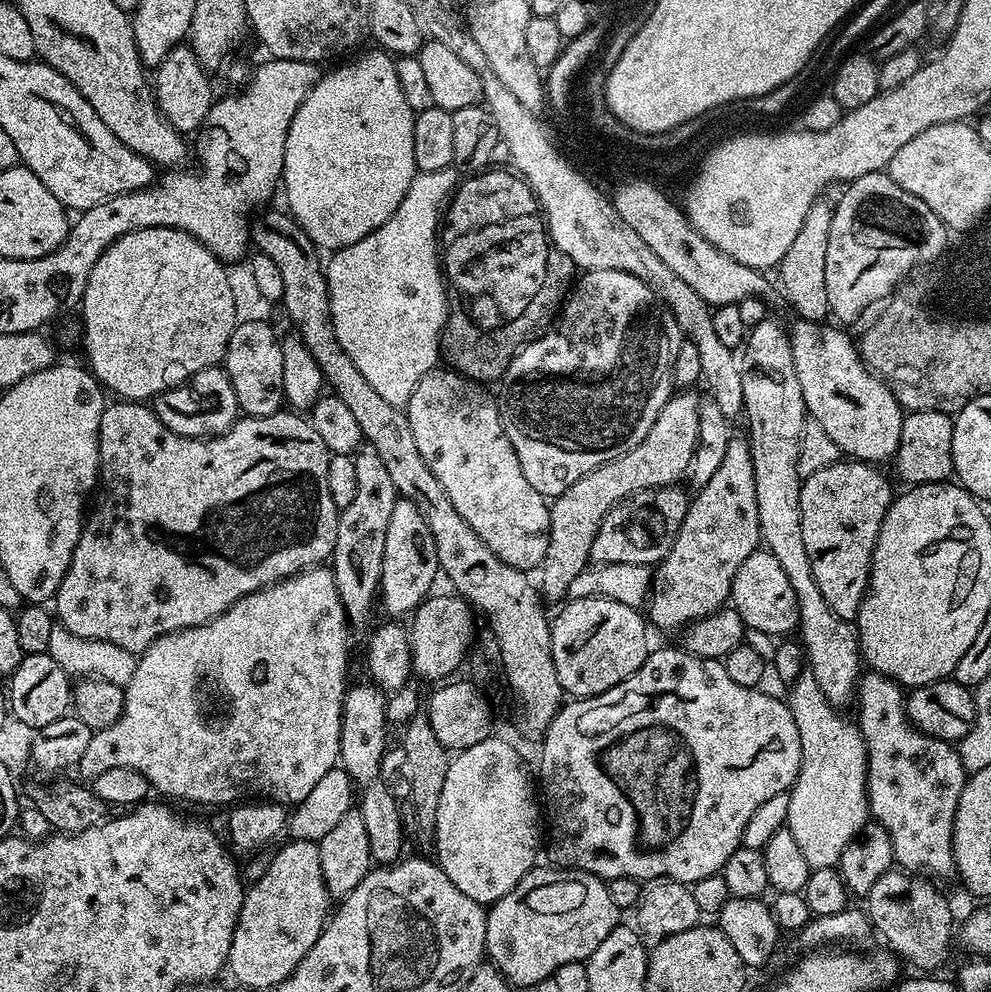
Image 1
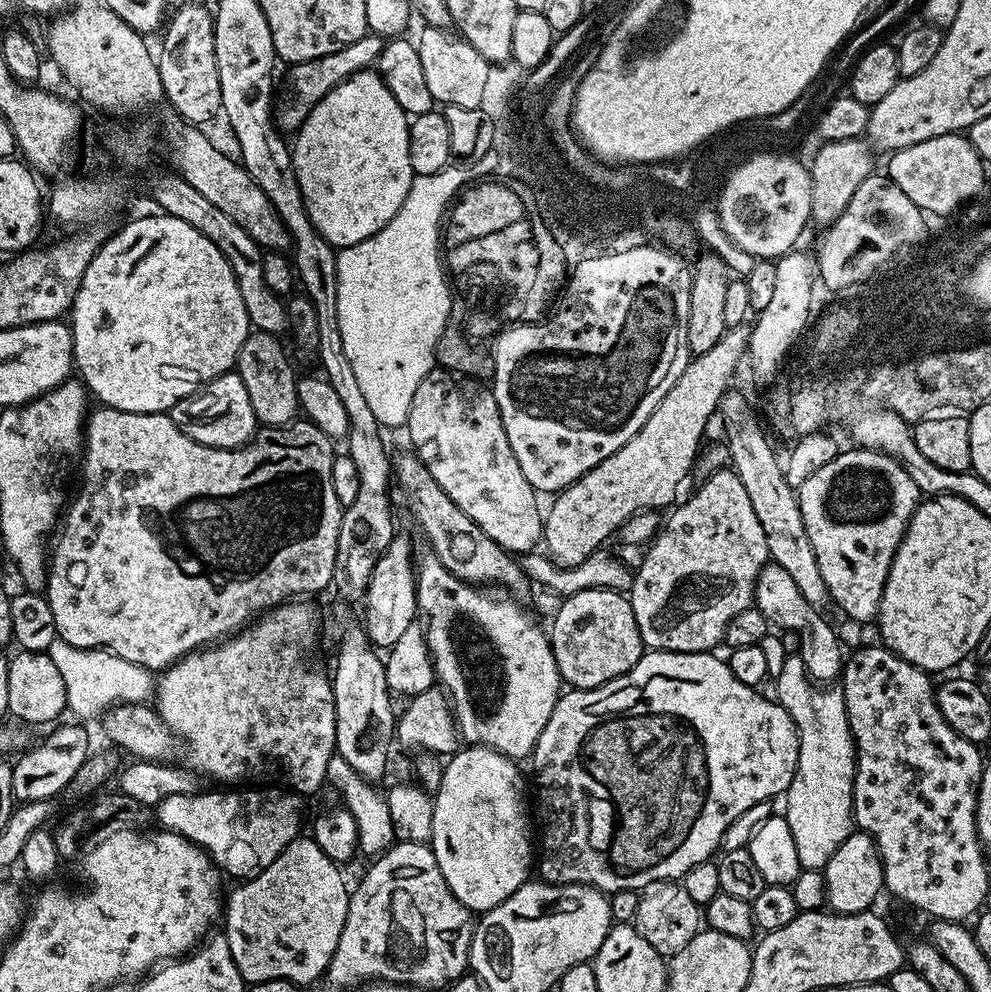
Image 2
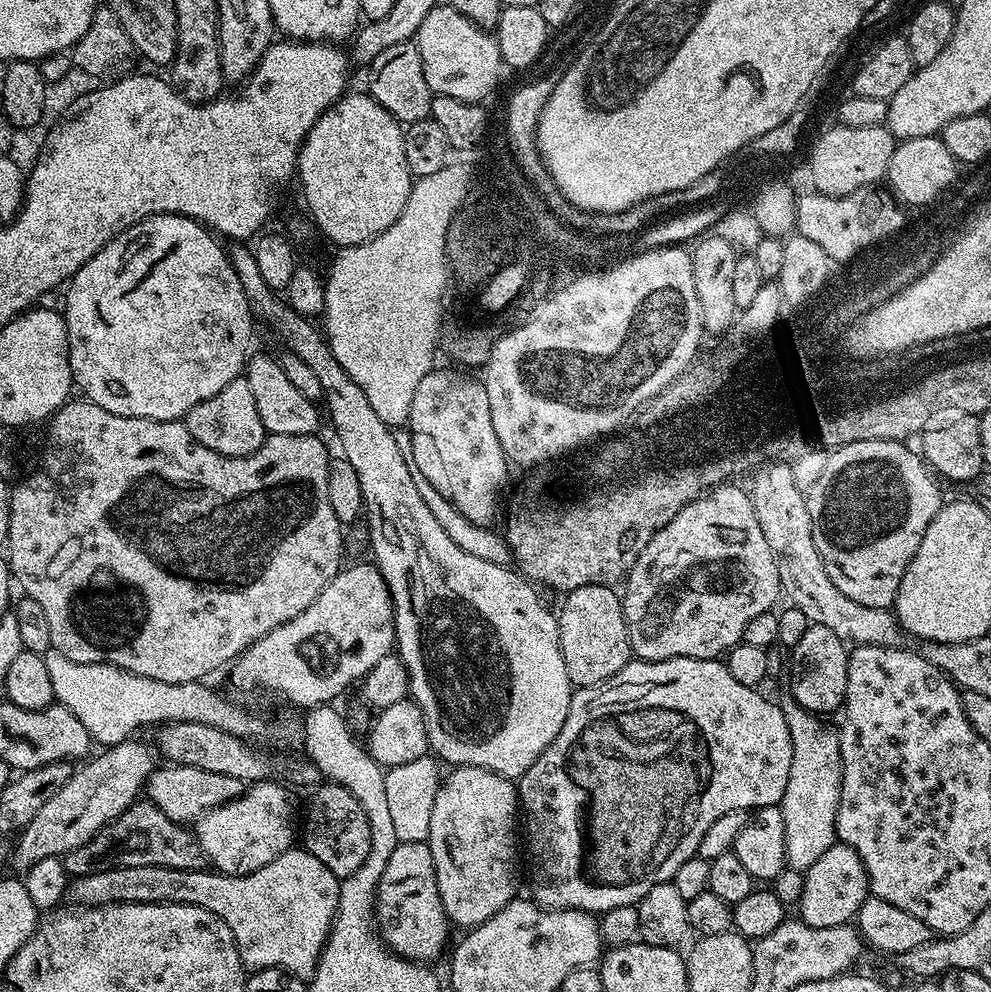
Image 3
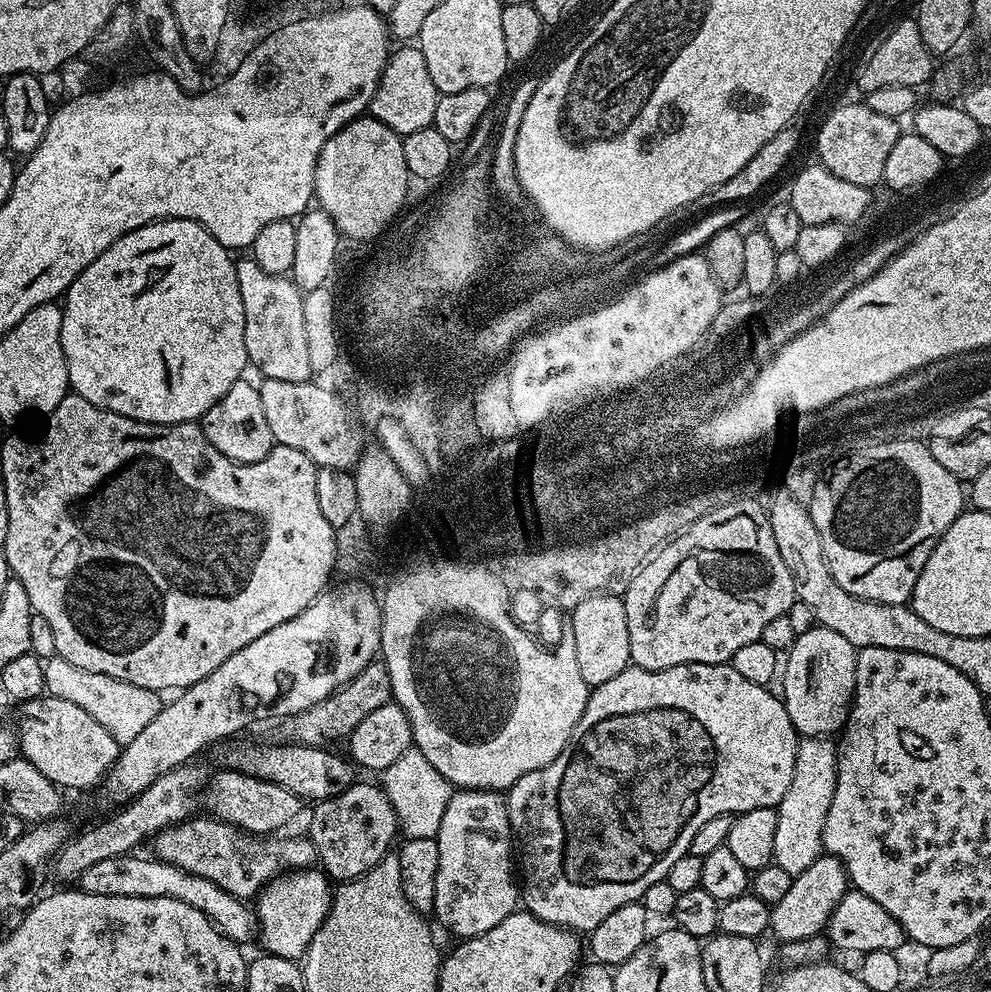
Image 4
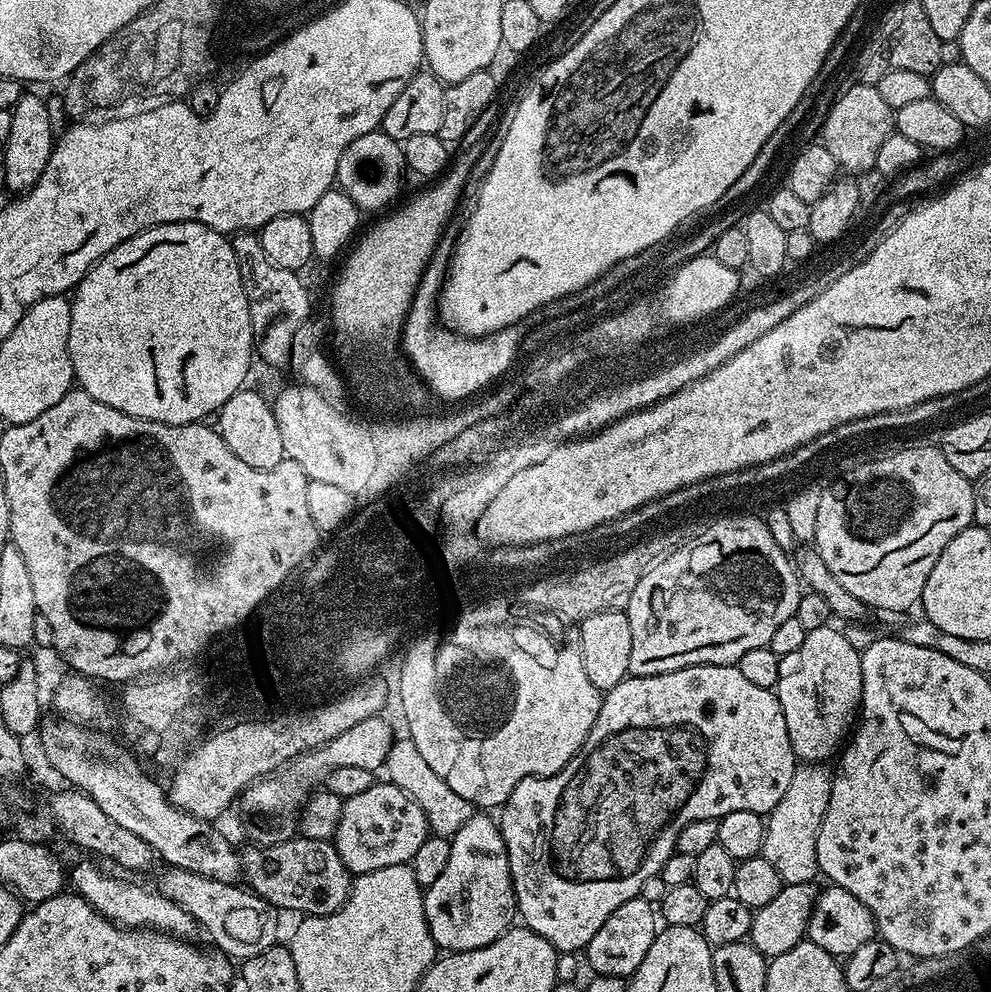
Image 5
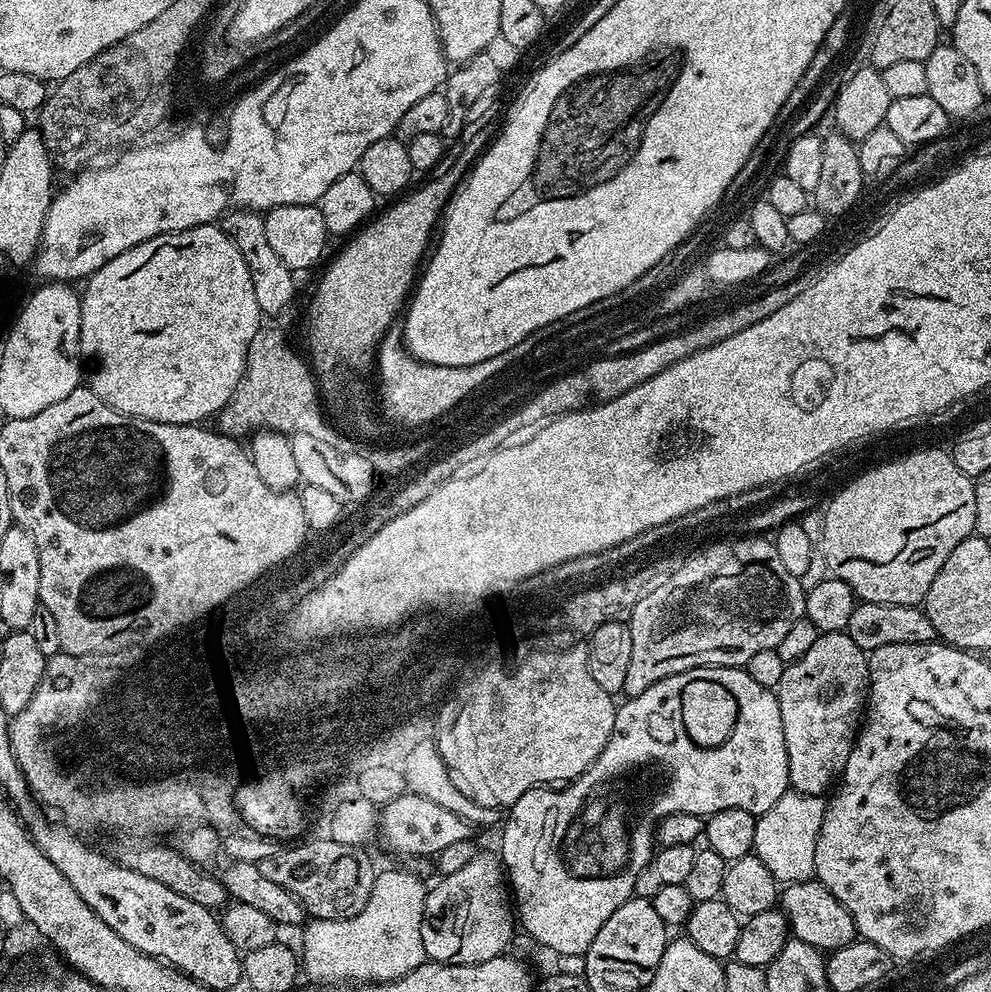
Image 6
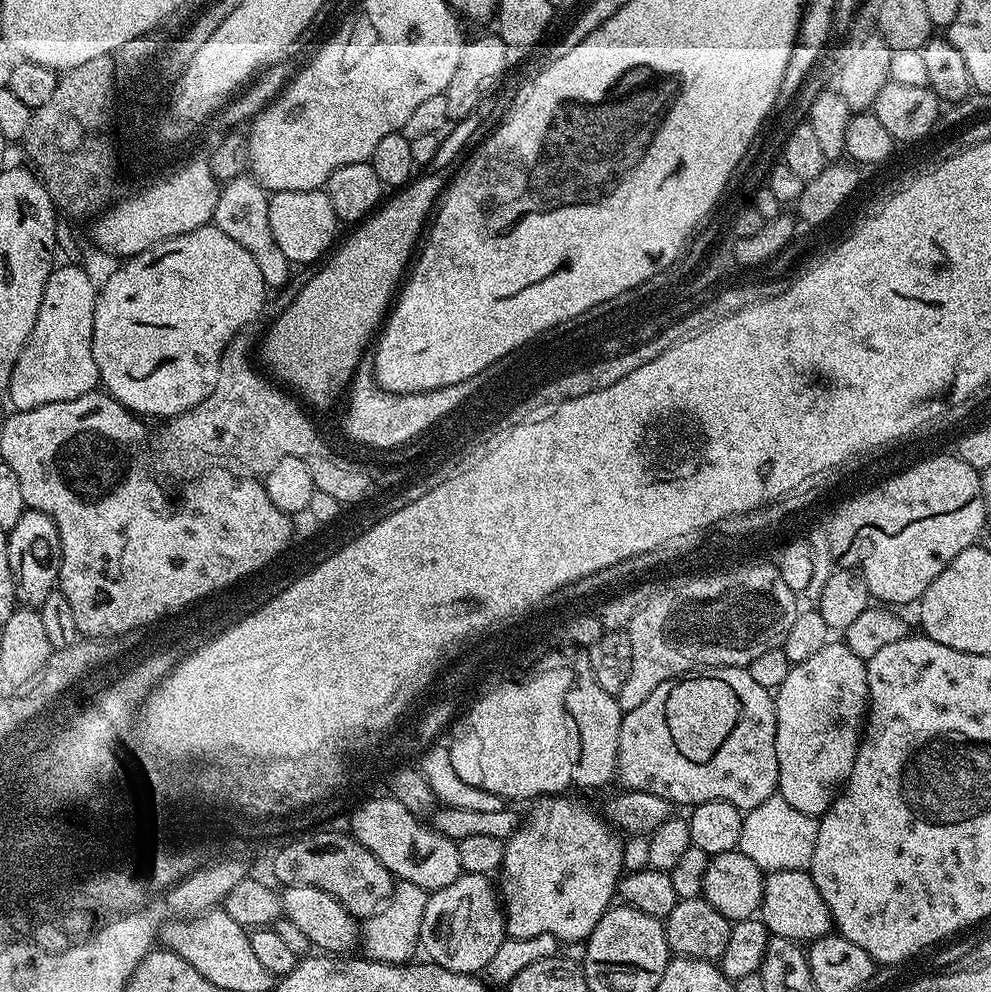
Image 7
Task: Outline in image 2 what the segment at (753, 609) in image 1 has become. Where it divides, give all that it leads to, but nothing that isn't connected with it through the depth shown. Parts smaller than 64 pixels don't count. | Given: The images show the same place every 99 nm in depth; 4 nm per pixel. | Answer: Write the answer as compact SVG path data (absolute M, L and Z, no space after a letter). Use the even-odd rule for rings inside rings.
M767 563L756 579L756 589L752 595L755 608L768 619L769 625L780 627L784 632L795 632L800 639L800 652L805 657L804 665L808 675L816 682L832 682L841 675L842 665L846 659L846 652L840 649L840 640L836 632L823 620L821 609L815 608L806 598L802 598L802 590L782 570L782 566L774 563ZM811 656L820 656L820 660L811 660Z

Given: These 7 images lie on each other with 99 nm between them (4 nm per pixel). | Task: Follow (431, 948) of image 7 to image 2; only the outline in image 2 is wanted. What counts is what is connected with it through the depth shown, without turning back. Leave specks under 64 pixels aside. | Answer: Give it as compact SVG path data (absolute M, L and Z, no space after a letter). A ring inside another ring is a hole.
M464 746L449 760L452 761L447 761L443 765L441 785L438 786L434 793L434 799L432 801L433 830L430 847L434 858L438 862L438 870L442 870L442 878L446 878L446 886L450 886L454 898L458 898L458 902L462 902L462 906L466 906L474 914L483 914L491 910L494 906L498 906L506 898L510 898L510 894L514 894L514 890L521 888L529 879L530 873L528 871L531 868L533 871L534 868L534 840L532 844L532 832L528 829L528 812L524 809L524 780L520 777L519 770L516 769L517 761L513 757L504 756L500 752L495 752L493 748Z

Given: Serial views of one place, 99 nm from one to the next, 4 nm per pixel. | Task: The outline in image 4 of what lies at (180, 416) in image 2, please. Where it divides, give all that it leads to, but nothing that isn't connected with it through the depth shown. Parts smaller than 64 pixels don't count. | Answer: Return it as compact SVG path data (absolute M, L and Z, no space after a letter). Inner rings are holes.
M248 378L234 382L234 386L230 386L230 390L226 390L226 394L222 394L222 398L218 398L210 410L206 410L202 427L210 446L239 464L262 462L262 458L266 458L266 454L270 454L274 447L270 425L262 411L260 389L255 383L251 384Z

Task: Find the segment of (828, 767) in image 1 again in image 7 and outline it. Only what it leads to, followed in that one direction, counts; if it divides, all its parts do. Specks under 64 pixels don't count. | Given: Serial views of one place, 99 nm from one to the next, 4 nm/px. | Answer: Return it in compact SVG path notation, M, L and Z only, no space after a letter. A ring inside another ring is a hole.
M779 794L766 798L762 806L754 806L744 812L742 822L742 838L739 851L754 862L761 872L767 874L778 870L811 869L814 858L814 842L818 842L817 817L802 814L802 810L794 810L786 798Z

